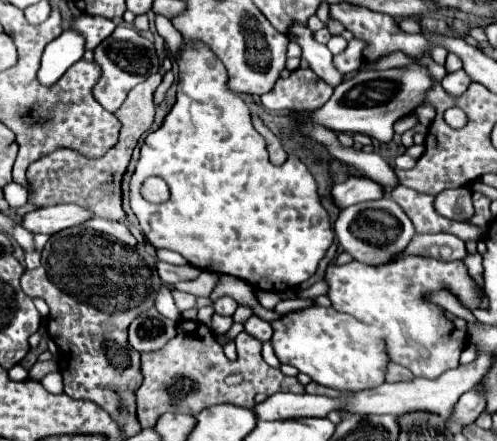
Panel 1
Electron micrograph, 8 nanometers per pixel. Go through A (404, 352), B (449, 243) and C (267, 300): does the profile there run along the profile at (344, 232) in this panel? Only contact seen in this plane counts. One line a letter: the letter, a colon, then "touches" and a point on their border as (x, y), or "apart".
A: touches (371, 264)
B: touches (408, 244)
C: apart

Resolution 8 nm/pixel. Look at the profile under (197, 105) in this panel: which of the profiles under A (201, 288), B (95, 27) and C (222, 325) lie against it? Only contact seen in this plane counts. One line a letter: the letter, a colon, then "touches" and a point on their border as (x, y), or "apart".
A: touches (211, 271)
B: apart
C: apart

